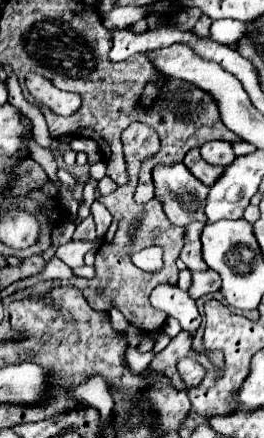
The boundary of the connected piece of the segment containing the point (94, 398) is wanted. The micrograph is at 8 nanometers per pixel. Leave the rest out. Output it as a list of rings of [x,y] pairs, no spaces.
[[[91,376],[75,392],[71,392],[71,396],[75,396],[83,408],[93,406],[93,408],[101,410],[103,418],[109,418],[109,414],[113,410],[113,398],[109,394],[109,386],[105,384],[105,380],[101,376]]]

